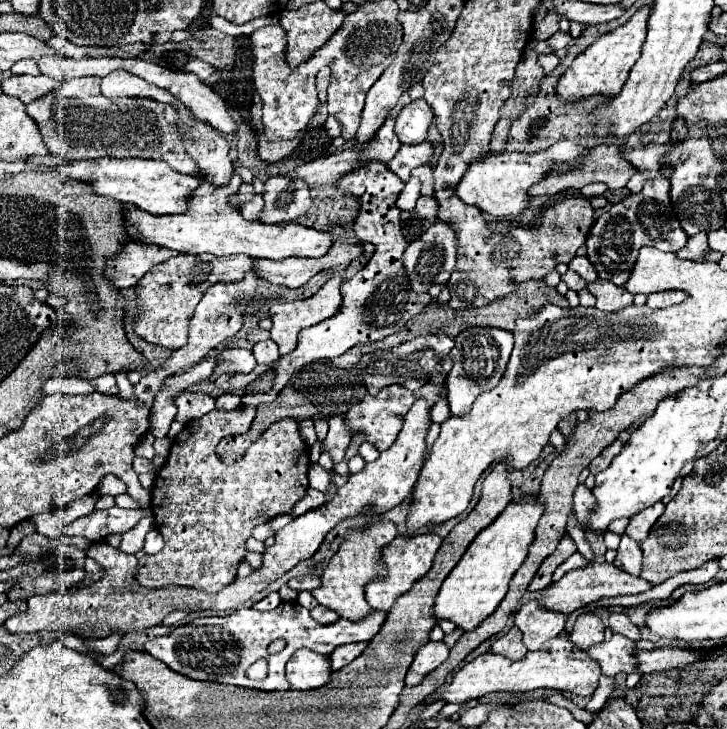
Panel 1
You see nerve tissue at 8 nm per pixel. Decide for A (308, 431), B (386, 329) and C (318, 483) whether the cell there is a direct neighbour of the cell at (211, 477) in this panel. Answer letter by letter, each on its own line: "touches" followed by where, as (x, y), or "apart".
A: touches (300, 437)
B: touches (249, 405)
C: touches (307, 475)

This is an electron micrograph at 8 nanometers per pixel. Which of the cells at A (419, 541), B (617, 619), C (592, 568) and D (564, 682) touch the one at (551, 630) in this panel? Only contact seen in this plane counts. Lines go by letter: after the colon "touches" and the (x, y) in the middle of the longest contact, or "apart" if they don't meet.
A: apart
B: apart
C: touches (551, 609)
D: touches (543, 645)

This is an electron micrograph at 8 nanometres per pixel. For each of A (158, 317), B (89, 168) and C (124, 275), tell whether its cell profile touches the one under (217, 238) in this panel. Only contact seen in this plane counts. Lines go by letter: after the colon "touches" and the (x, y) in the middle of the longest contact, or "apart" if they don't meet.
A: touches (217, 255)
B: touches (170, 213)
C: touches (159, 245)

